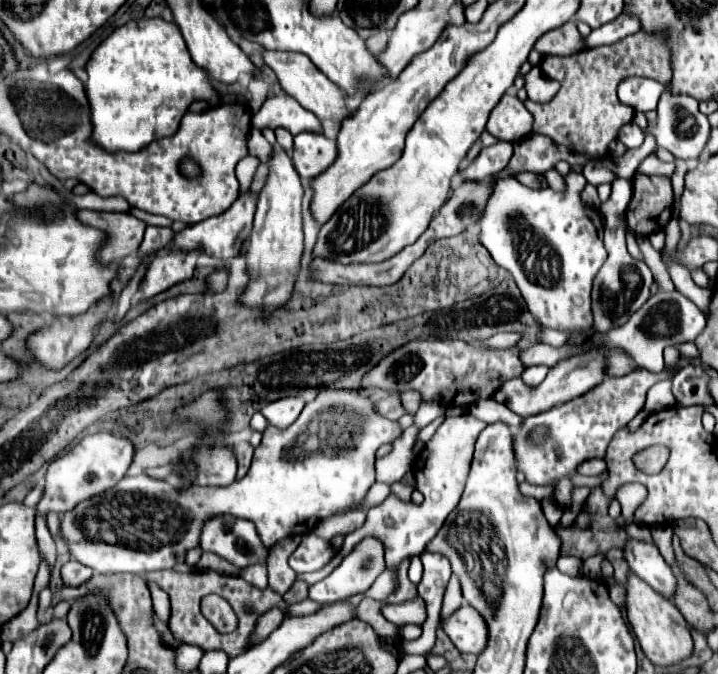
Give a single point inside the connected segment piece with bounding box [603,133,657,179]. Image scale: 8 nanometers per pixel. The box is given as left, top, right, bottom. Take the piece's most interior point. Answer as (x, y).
(627, 163)

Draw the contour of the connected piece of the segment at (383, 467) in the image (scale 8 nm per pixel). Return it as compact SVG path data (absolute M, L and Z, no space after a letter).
M417 427L405 429L405 435L399 437L397 443L393 443L393 451L387 457L377 459L377 463L375 463L375 467L377 467L377 481L387 483L387 485L403 481L403 483L407 483L416 489L414 475L412 472L407 473L407 471L411 471L411 467L413 467L415 455L411 453L411 447L417 441L419 431L421 429L417 429Z

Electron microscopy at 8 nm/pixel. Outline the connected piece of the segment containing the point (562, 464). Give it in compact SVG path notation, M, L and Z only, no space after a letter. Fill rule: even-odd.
M679 357L679 361L673 367L665 365L661 373L651 373L643 367L637 367L629 375L623 375L617 379L607 377L599 387L593 387L585 395L579 395L559 407L553 407L551 411L525 418L519 433L513 439L517 469L523 471L525 479L533 485L549 485L549 483L557 481L555 501L561 507L569 507L571 491L573 491L573 483L571 483L569 475L575 475L577 467L583 461L601 459L605 455L607 445L613 439L613 435L621 427L625 427L643 409L649 387L653 387L659 381L671 379L671 375L675 375L675 371L679 371L687 365L699 365L699 363L701 363L699 357L691 357L691 359ZM537 427L547 429L547 437L539 439L535 443L529 435Z

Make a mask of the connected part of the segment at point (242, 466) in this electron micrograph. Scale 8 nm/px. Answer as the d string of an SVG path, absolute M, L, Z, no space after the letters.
M237 443L233 445L233 451L237 455L237 461L239 461L239 471L237 471L237 479L245 477L247 471L249 471L249 465L251 465L251 459L253 459L253 447L249 443Z

